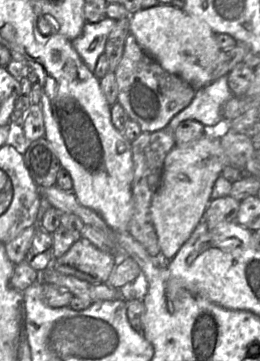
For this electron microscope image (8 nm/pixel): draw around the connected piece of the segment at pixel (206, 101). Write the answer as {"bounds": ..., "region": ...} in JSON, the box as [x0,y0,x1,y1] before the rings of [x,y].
{"bounds":[166,75,233,130],"region":[[[227,75],[197,90],[191,103],[176,114],[166,128],[175,130],[185,120],[196,120],[205,128],[214,127],[224,121],[222,108],[233,96],[228,86]]]}

